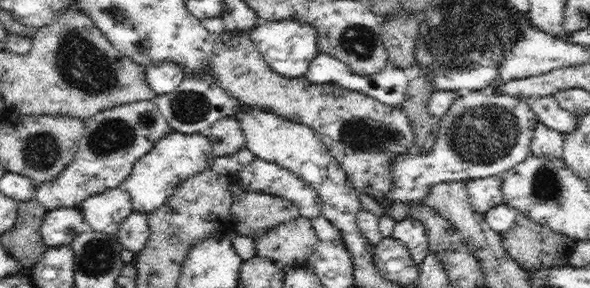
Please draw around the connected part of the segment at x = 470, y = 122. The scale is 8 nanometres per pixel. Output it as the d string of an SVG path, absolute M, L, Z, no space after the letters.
M469 92L469 96L458 96L452 102L447 114L439 120L439 130L435 138L435 146L429 154L415 154L413 147L411 153L406 153L396 157L390 164L392 179L394 180L394 190L383 200L375 201L369 195L361 193L360 201L362 209L369 211L378 217L387 214L387 210L395 202L419 202L427 198L431 187L445 182L464 182L475 180L475 178L501 177L510 168L525 162L531 154L531 142L535 130L539 127L539 118L533 112L527 99L519 98L513 94L491 94L483 96L479 92Z

